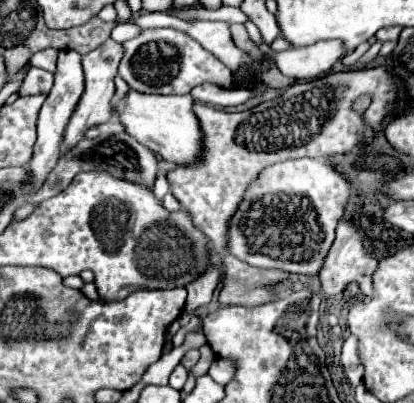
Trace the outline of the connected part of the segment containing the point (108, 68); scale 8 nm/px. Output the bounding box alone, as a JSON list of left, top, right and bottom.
[63,40,123,150]

